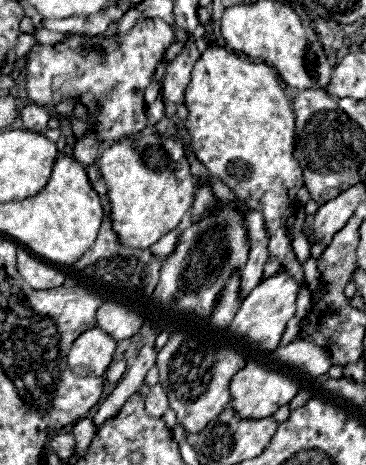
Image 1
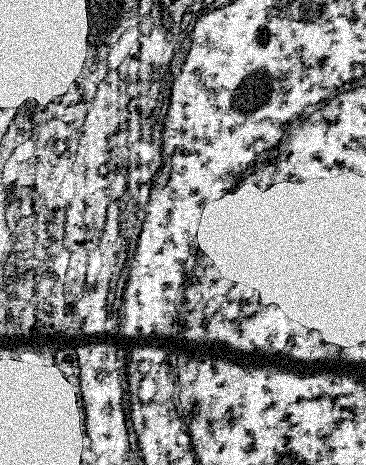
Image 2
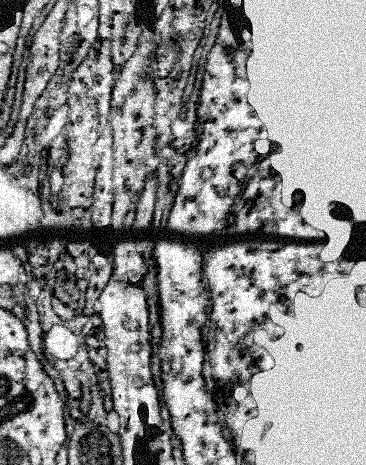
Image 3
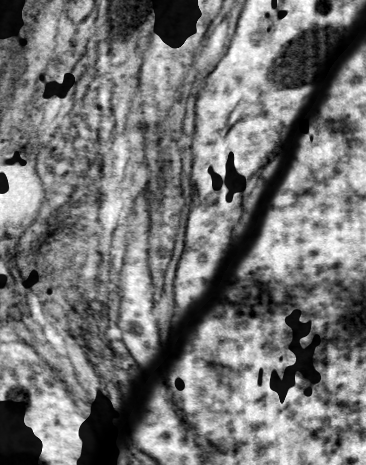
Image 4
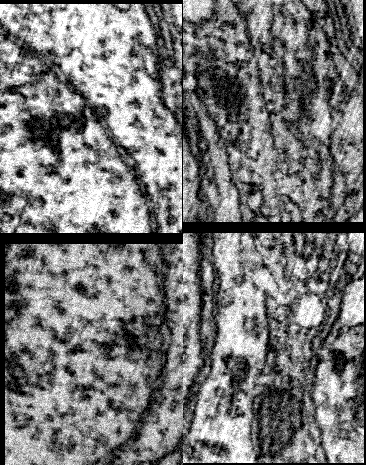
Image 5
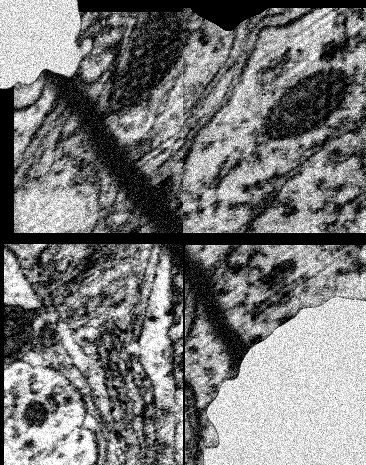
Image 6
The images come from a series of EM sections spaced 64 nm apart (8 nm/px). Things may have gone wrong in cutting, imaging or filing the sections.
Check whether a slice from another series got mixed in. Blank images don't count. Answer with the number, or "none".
1

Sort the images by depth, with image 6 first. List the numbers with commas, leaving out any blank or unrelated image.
6, 4, 2, 3, 5

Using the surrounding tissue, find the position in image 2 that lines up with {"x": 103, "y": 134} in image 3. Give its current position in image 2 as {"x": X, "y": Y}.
{"x": 73, "y": 163}

